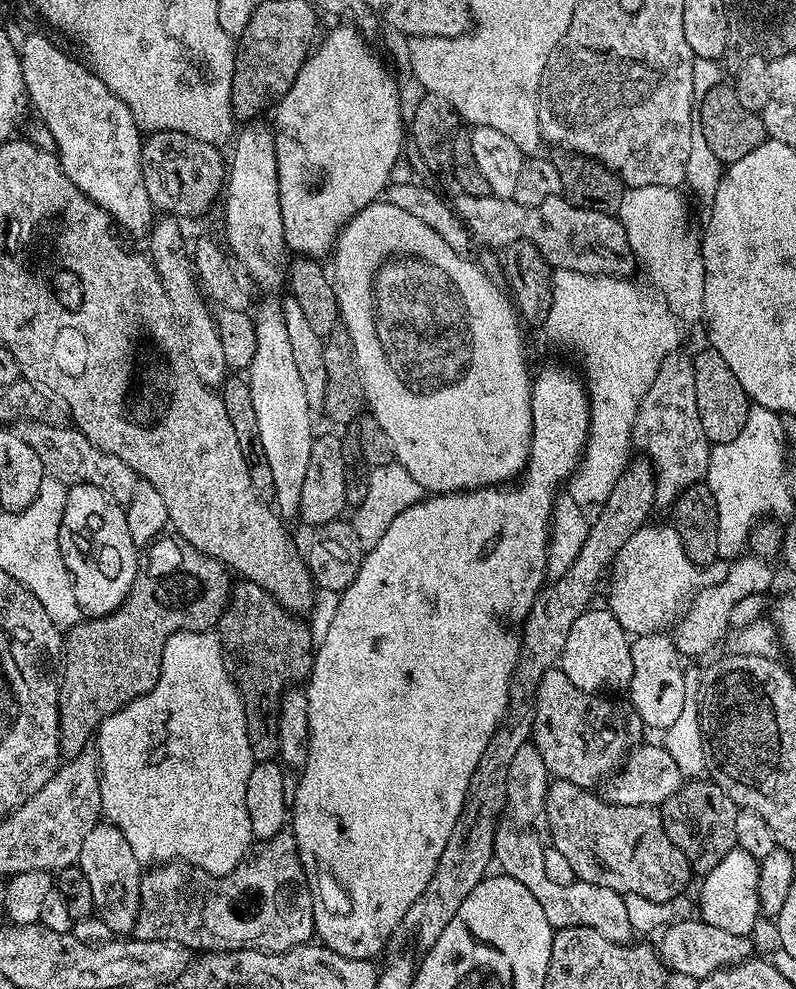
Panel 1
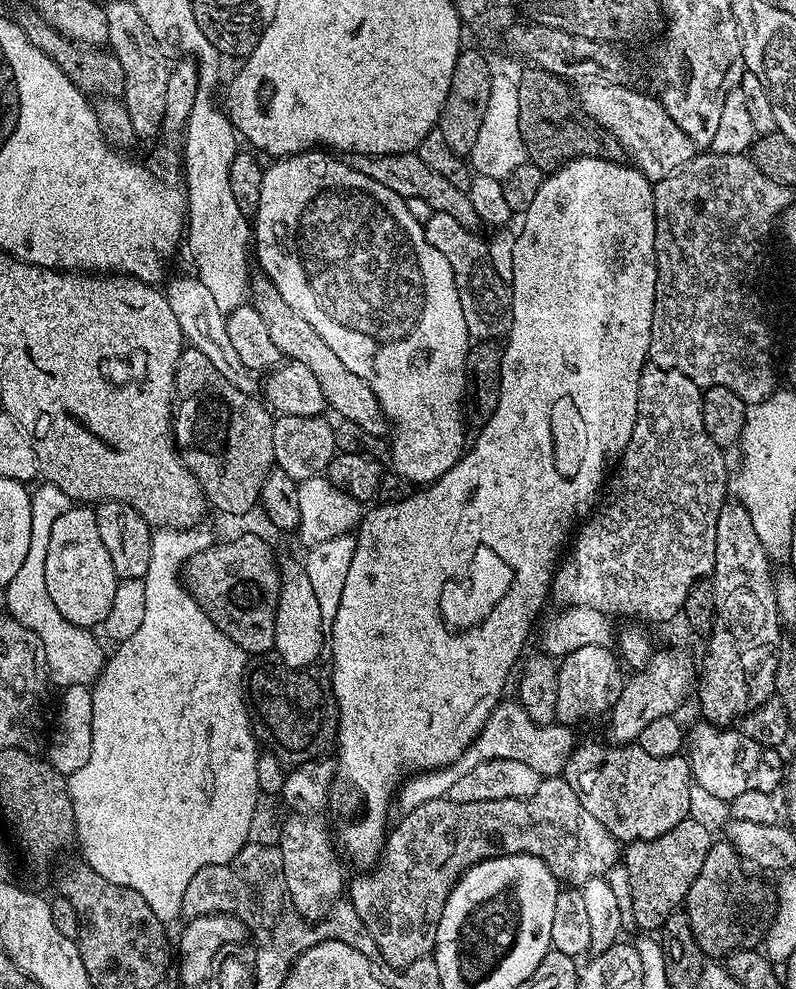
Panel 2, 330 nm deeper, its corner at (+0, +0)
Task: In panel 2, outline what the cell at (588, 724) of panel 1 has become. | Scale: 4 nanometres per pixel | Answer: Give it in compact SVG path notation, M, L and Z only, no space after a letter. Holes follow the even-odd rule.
M636 742L583 744L573 751L562 775L570 782L570 790L578 794L578 802L615 840L629 845L635 840L662 838L666 830L689 819L694 781L687 755L654 758Z

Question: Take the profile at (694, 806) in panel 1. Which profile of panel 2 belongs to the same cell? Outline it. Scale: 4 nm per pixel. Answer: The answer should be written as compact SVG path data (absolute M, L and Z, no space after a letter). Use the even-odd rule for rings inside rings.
M689 818L678 822L674 830L666 830L662 838L635 840L623 849L622 863L632 891L632 920L642 928L640 930L663 928L666 918L670 918L670 914L685 903L687 891L698 877L713 841L714 835L706 825L699 824L695 818Z

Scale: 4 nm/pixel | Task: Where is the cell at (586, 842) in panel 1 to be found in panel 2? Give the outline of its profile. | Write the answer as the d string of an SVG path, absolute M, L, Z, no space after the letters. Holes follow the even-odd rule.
M563 775L541 779L534 794L522 798L502 798L490 802L454 802L450 799L431 800L413 812L399 817L400 825L387 833L384 851L369 876L347 885L347 899L354 906L362 926L366 926L368 940L376 943L380 956L399 970L418 962L436 947L436 931L446 906L446 898L462 873L478 862L495 856L533 856L546 862L557 881L568 886L581 886L588 879L607 877L622 856L621 841L615 840L598 818L593 818L586 806L578 802L578 794L570 790L570 782Z

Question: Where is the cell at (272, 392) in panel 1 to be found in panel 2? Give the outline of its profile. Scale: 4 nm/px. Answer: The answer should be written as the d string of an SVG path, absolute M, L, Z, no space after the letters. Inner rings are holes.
M297 560L279 561L280 565L280 597L278 598L278 610L274 622L274 642L276 643L275 655L282 658L282 662L289 670L296 668L308 668L320 656L320 651L326 648L326 630L322 626L322 613L318 607L318 597L314 595L314 589L310 586L310 574L304 569L303 563Z

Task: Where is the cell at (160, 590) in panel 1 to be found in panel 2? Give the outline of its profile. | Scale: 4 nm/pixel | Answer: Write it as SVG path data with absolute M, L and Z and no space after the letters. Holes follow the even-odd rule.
M244 532L233 540L213 542L206 550L194 554L184 565L184 587L206 610L210 622L226 634L246 654L263 656L275 649L274 622L280 597L278 556L260 536Z

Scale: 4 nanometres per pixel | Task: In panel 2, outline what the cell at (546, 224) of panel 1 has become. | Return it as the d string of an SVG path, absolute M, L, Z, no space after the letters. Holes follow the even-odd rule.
M415 151L399 152L398 154L369 154L366 152L345 152L342 159L346 166L358 170L358 174L366 174L366 178L374 178L374 182L382 182L386 190L394 190L394 194L403 196L405 200L410 198L422 198L426 206L430 206L433 212L445 212L450 218L462 222L462 226L475 229L478 224L478 217L474 206L470 206L470 198L467 191L458 186L453 186L442 178L435 170L430 170L426 162Z

